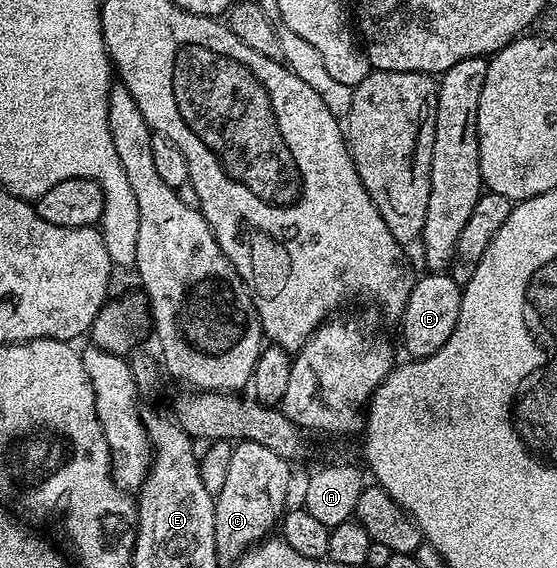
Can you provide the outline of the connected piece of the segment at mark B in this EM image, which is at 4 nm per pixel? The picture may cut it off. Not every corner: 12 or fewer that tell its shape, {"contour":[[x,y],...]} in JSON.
{"contour":[[452,273],[418,277],[401,313],[410,359],[455,332],[463,286]]}

